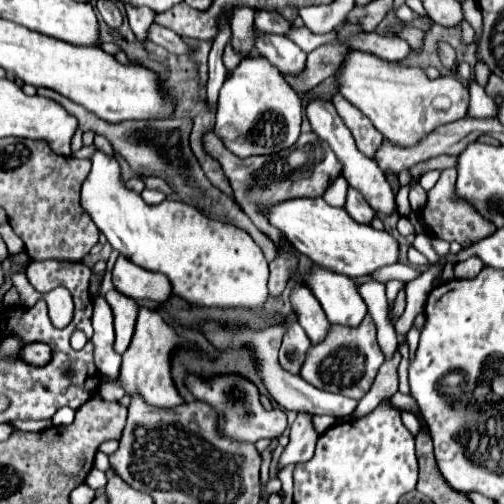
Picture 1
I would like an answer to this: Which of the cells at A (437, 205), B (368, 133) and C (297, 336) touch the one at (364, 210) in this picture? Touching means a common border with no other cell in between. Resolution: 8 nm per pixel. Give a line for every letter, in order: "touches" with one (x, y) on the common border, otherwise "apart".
A: apart
B: apart
C: apart

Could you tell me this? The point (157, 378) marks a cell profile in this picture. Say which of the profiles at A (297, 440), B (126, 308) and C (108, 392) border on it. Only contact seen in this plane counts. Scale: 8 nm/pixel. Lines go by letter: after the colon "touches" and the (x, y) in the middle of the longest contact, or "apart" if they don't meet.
A: apart
B: touches (134, 329)
C: touches (115, 384)

